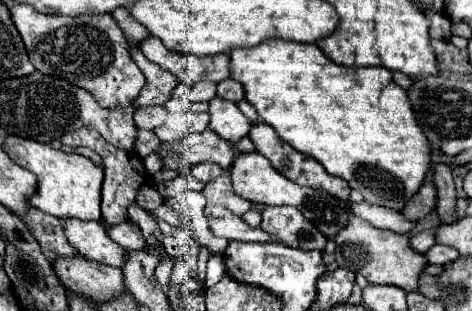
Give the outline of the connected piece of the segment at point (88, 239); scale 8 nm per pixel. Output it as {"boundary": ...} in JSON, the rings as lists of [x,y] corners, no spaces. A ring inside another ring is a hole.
{"boundary":[[[63,219],[65,237],[69,243],[89,261],[105,263],[111,267],[123,267],[127,251],[119,247],[105,231],[101,221],[81,221],[81,219]]]}

